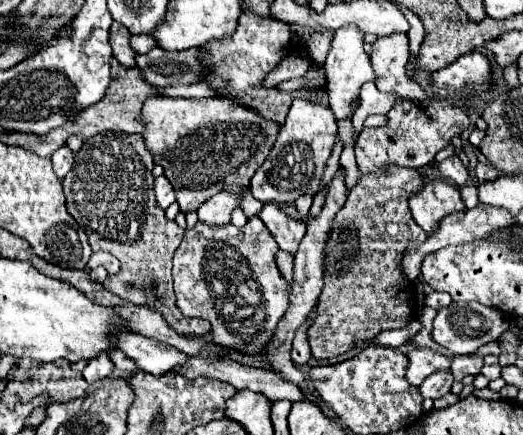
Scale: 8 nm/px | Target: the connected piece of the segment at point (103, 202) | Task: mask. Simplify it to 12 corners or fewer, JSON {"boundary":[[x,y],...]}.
{"boundary":[[97,133],[63,179],[91,249],[121,261],[105,289],[183,337],[183,229],[159,209],[143,137]]}

